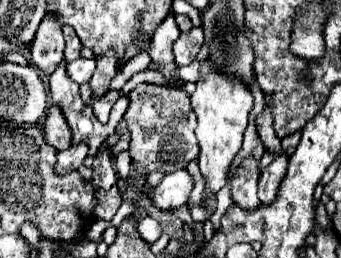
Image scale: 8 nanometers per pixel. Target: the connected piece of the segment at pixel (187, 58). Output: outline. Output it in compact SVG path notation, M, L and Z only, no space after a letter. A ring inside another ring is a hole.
M191 28L187 32L181 32L177 42L173 44L173 54L177 66L187 66L195 60L199 48L203 44L203 28Z

